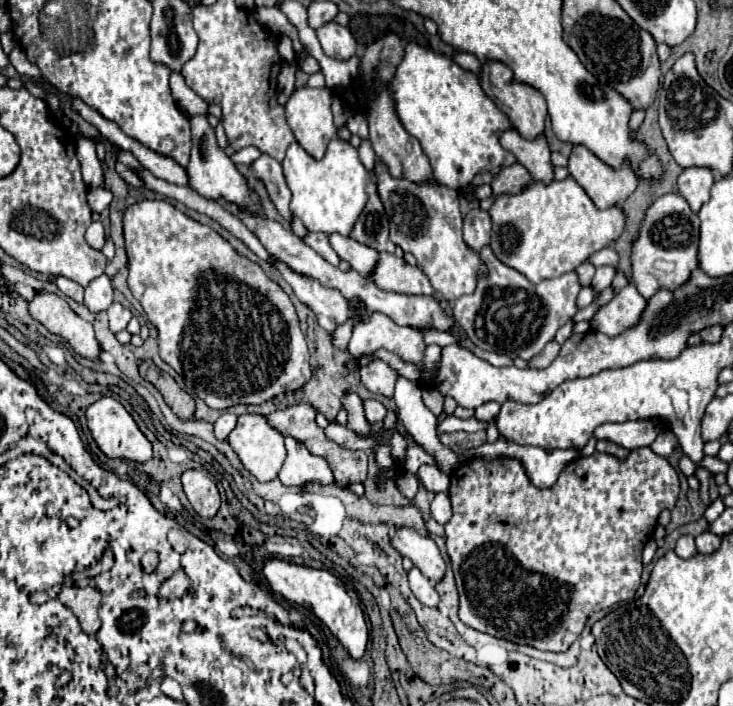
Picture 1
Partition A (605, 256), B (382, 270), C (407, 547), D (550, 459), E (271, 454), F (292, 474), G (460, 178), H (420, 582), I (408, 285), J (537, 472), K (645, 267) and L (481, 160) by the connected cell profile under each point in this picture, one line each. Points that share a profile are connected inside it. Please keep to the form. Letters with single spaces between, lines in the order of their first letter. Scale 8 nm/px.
A
B I
C
D J
E
F
G L
H
K

